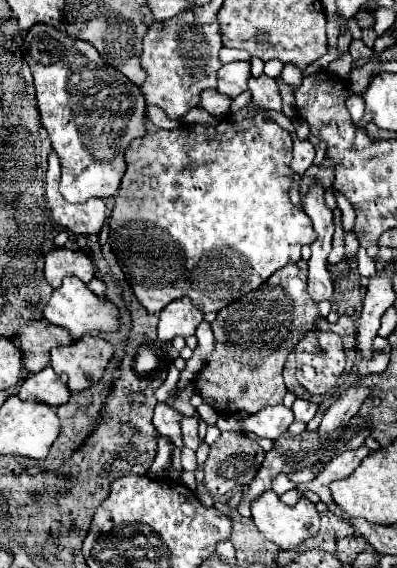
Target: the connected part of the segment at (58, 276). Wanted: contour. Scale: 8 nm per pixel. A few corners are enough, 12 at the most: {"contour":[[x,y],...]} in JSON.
{"contour":[[71,249],[45,257],[45,279],[57,289],[67,275],[89,283],[93,261]]}

